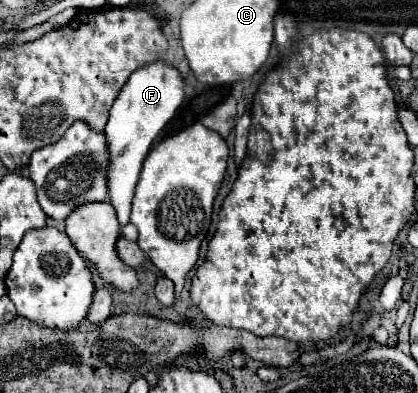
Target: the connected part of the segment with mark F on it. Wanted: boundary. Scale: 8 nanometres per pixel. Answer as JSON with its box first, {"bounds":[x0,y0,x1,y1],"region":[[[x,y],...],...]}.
{"bounds":[104,60,186,226],"region":[[[156,60],[152,64],[138,68],[128,78],[118,98],[114,100],[104,132],[110,148],[110,170],[108,170],[110,204],[116,208],[122,226],[128,224],[130,218],[130,202],[142,170],[142,162],[150,150],[152,140],[158,136],[158,132],[168,124],[178,106],[184,102],[184,86],[186,78],[178,72],[178,68],[174,68],[170,62]]]}

